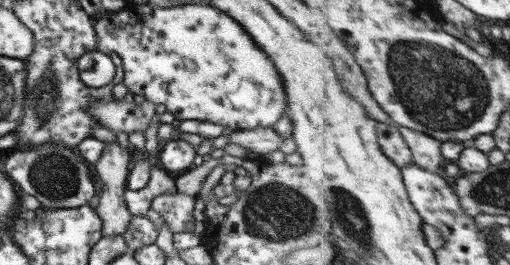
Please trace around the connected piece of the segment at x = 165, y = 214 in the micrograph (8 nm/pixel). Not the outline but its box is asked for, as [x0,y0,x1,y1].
[151,193,196,232]

